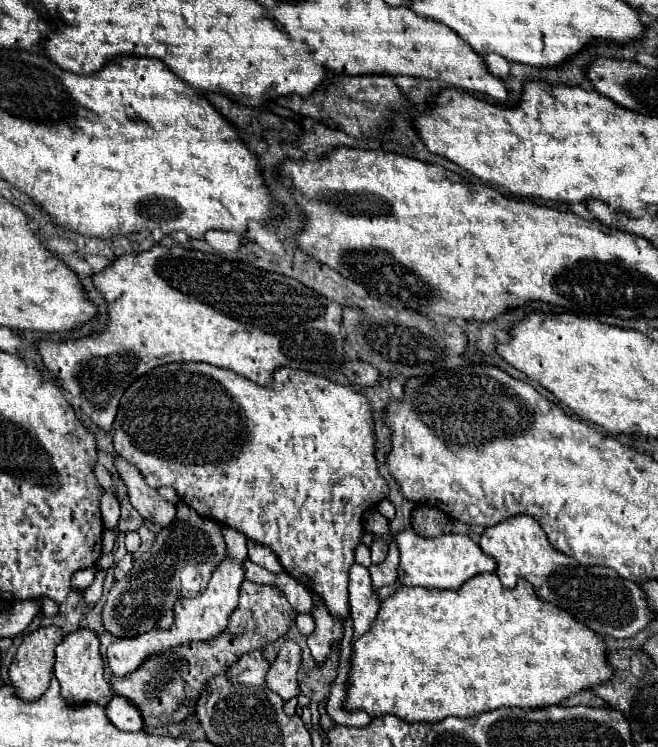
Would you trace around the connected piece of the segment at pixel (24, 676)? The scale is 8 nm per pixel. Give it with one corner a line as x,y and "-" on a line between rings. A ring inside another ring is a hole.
42,627
34,633
24,635
10,667
8,667
8,677
10,677
10,685
16,691
16,697
24,699
24,701
36,701
42,697
42,693
48,689
50,685
50,675
52,675
52,667
54,667
54,649
56,645
62,641
62,629
60,627

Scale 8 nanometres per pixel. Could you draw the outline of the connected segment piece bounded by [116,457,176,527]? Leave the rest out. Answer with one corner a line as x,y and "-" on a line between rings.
120,457
116,459
116,469
120,473
120,479
124,481
126,489
128,489
128,497
130,497
130,503
132,507
144,517
148,519
150,523
154,525
160,525
160,527
166,527
172,519
174,519
174,513
176,513
176,507
174,503
170,501
164,501
156,489
152,489
144,477
140,475
140,471
130,465
128,461
122,461

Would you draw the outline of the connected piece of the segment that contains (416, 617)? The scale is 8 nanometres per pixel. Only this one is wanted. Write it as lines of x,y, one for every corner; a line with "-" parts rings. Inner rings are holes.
480,573
480,575
472,577
472,579
468,579
458,591
440,591
440,589
424,589
424,587
400,587
388,599
380,601
378,615
372,621
368,633
364,633
352,645
348,691
346,691
346,699
344,699
342,707
348,709
348,711
360,711
362,709
362,711
366,711
372,717
390,713
390,715
396,715
396,717
408,721
408,723
416,723
416,721
438,723
440,719
446,719
448,715
472,717
472,715
478,715
478,713
484,713
484,711
492,711
492,709
498,709
498,707
528,707
528,709
536,709
536,707
556,705
562,699
570,697
572,693
586,691
586,689
590,689
594,685
600,685
600,683
608,681
610,677
612,677
612,669
610,669
610,665
606,661
606,647
604,647
602,637
598,637
594,631
590,631
588,627
578,623
572,615
564,613
562,609
554,607
552,603
546,603
546,601
538,599
538,595
534,593
534,587
528,585
528,581
520,579
520,583
514,589
506,589
506,587
502,587
502,583
496,577
496,573

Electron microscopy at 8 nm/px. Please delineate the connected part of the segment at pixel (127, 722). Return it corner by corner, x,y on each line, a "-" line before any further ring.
114,695
106,705
106,717
114,727
122,731
140,731
144,725
138,709
128,699
118,695

